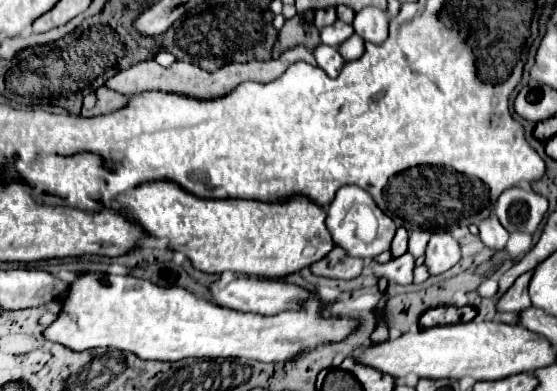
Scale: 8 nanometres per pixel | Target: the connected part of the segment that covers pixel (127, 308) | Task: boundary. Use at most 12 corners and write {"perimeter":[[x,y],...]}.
{"perimeter":[[78,274],[42,332],[142,360],[284,362],[356,322]]}

